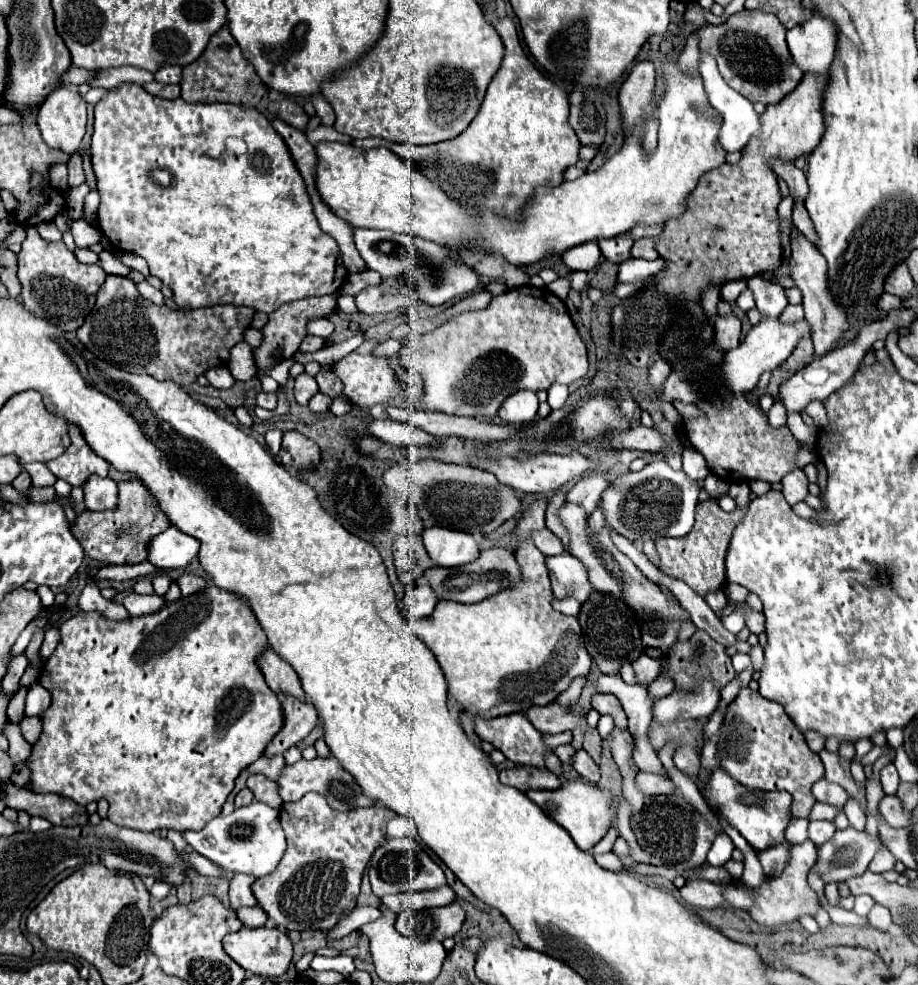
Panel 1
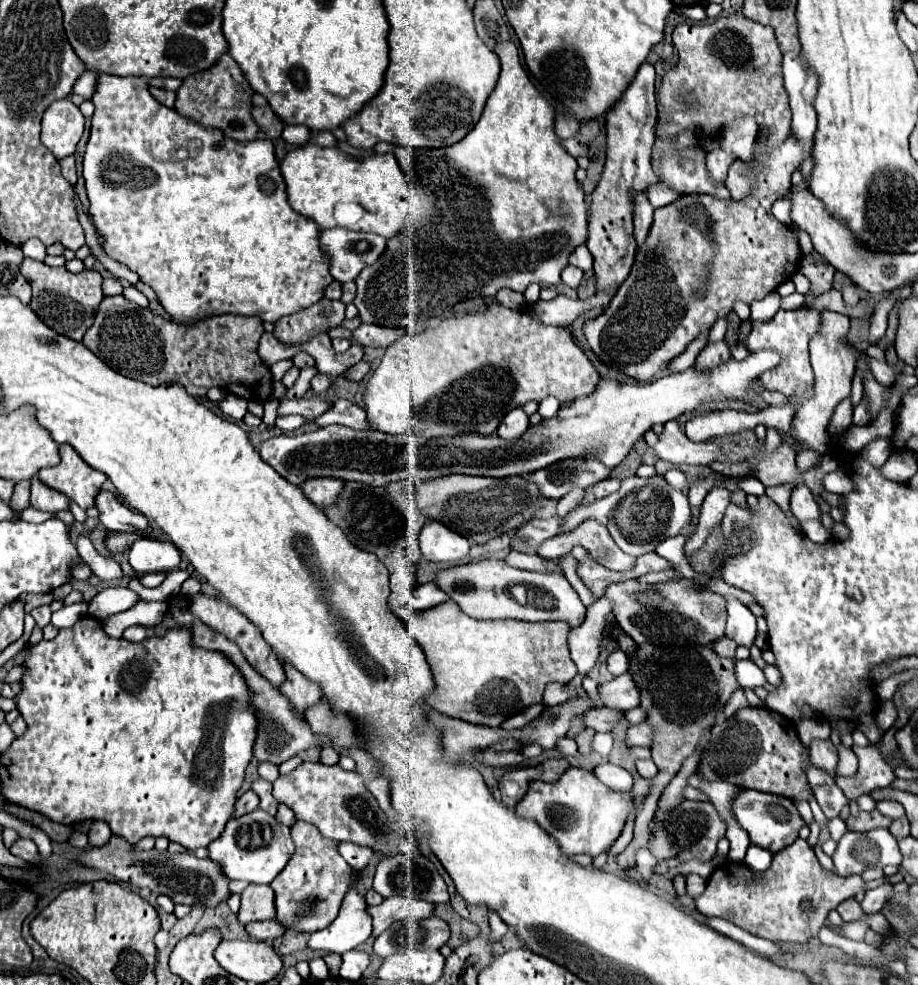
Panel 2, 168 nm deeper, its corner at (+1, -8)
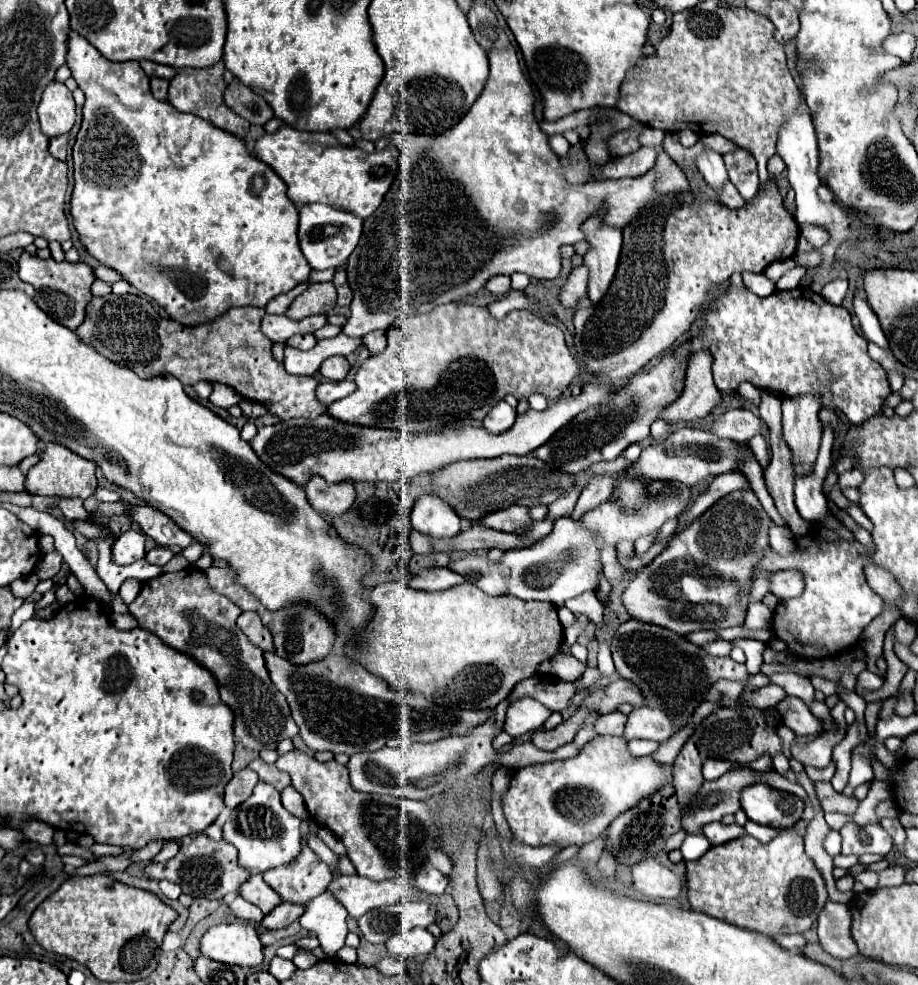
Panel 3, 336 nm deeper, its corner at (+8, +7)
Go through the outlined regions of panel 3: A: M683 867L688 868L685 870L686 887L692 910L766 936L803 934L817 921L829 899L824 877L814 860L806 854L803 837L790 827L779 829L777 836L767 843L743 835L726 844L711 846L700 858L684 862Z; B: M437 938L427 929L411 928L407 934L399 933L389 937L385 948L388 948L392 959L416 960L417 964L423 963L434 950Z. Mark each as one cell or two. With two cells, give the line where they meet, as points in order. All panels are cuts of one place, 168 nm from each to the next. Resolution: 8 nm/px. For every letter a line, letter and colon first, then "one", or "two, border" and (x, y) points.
A: one
B: one

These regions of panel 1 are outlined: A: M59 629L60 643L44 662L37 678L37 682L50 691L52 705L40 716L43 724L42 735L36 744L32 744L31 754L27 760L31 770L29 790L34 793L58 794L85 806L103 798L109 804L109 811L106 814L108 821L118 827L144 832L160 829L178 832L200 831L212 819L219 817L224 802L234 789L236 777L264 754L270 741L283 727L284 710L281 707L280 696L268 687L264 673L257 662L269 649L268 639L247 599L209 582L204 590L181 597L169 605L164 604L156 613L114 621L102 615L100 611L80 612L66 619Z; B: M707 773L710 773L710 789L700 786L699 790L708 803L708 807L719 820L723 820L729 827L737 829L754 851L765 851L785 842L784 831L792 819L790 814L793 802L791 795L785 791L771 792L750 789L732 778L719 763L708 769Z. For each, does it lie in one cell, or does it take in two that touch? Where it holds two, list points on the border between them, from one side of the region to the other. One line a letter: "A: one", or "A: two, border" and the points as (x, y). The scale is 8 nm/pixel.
A: one
B: one

